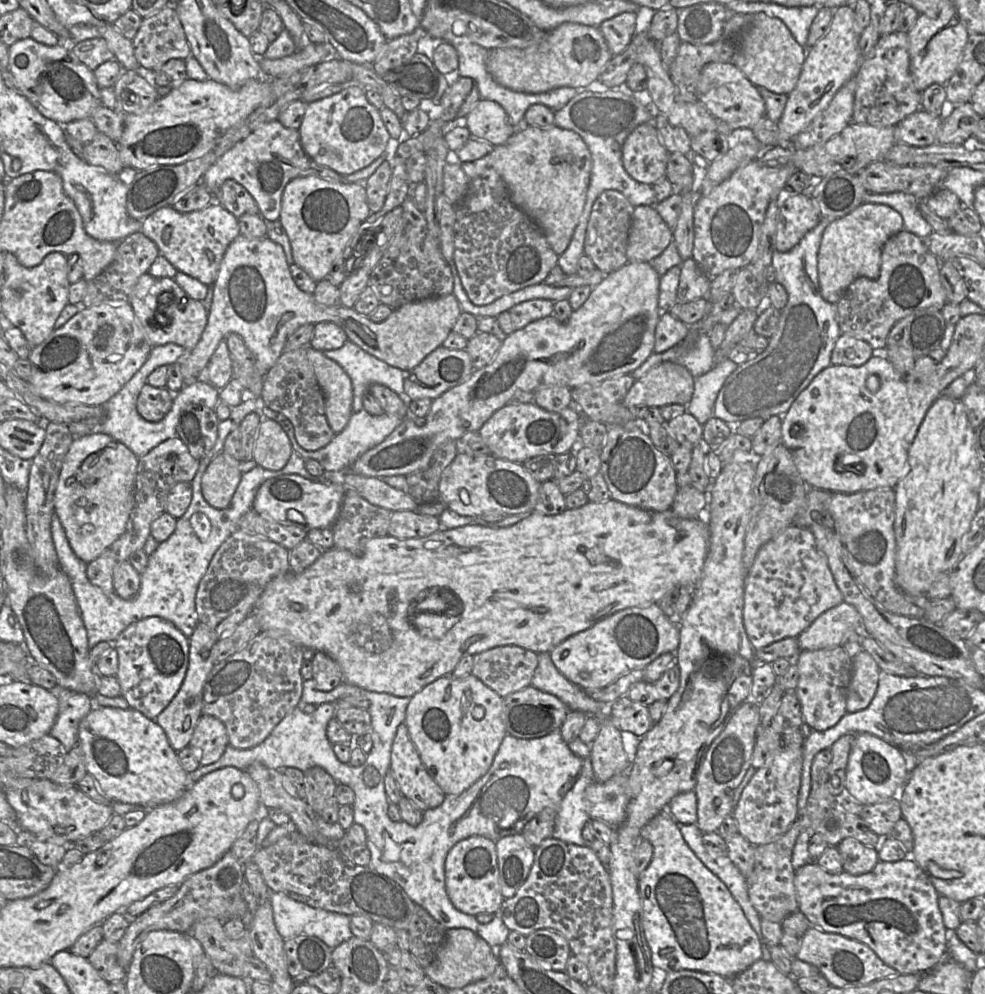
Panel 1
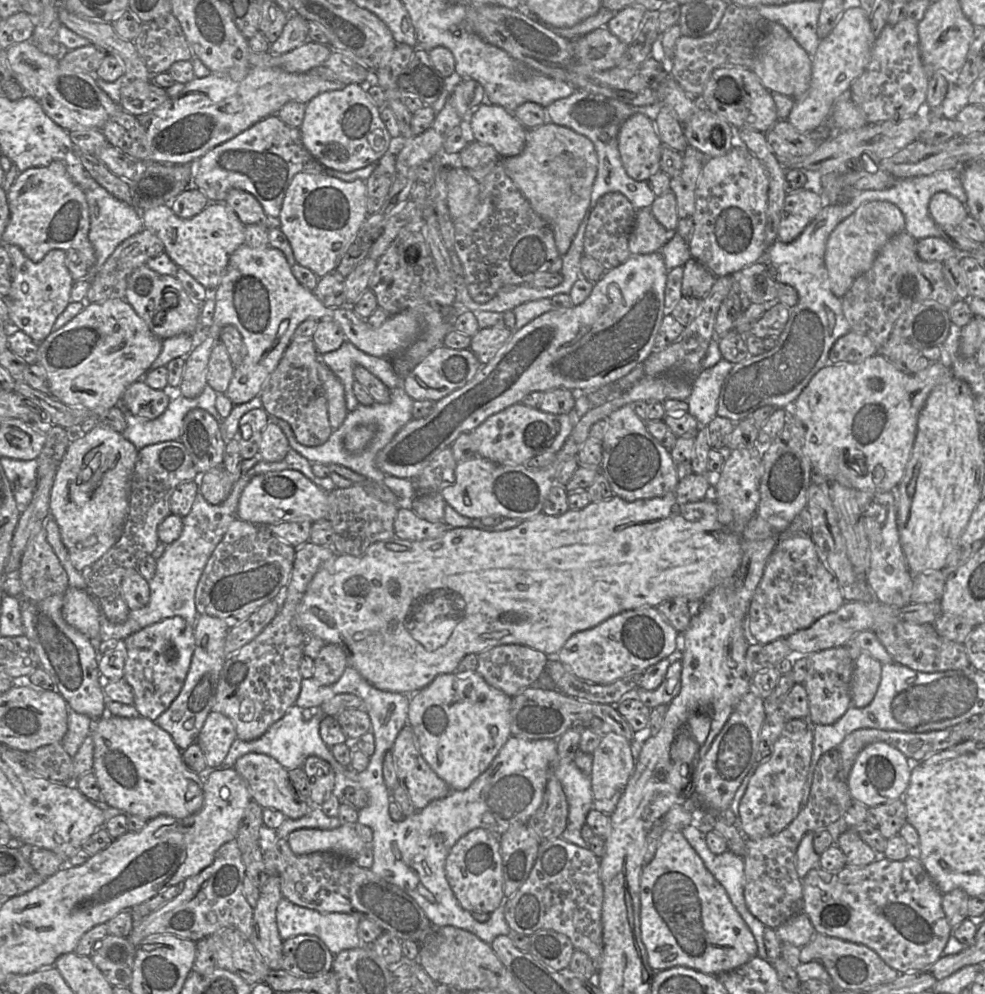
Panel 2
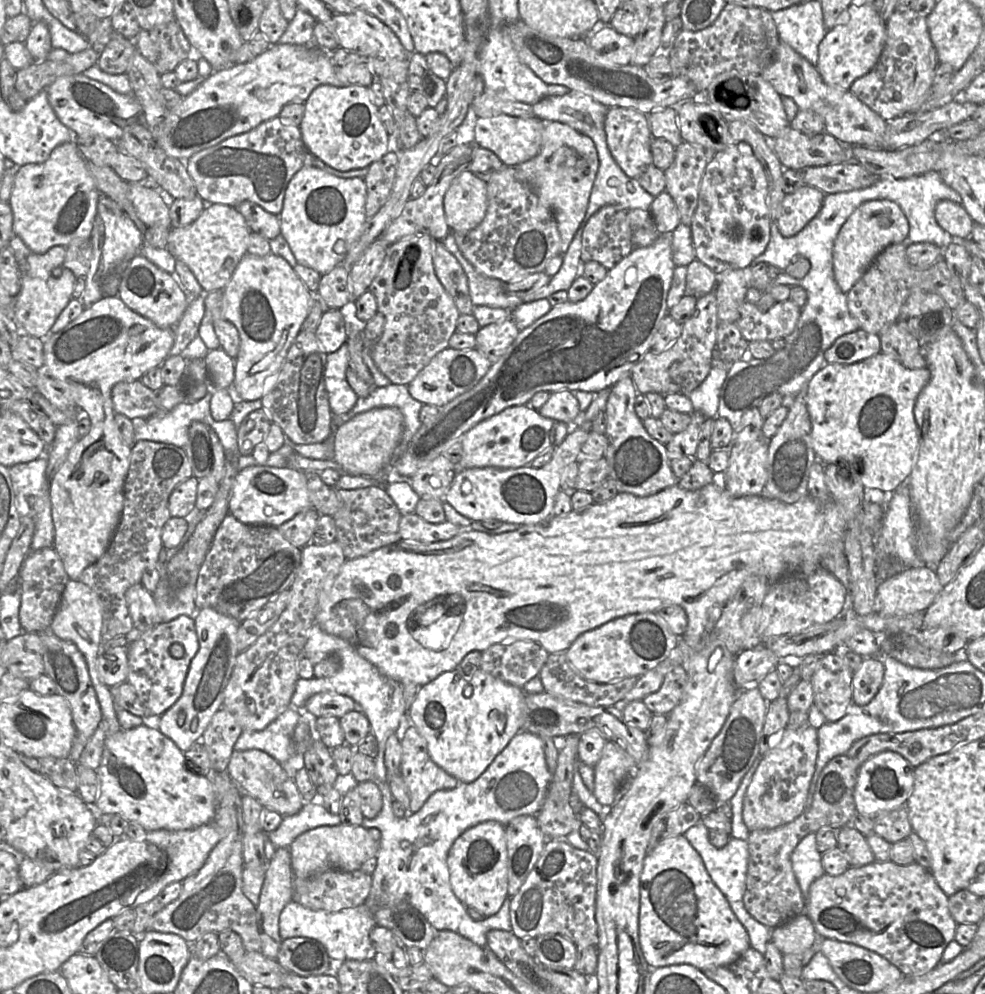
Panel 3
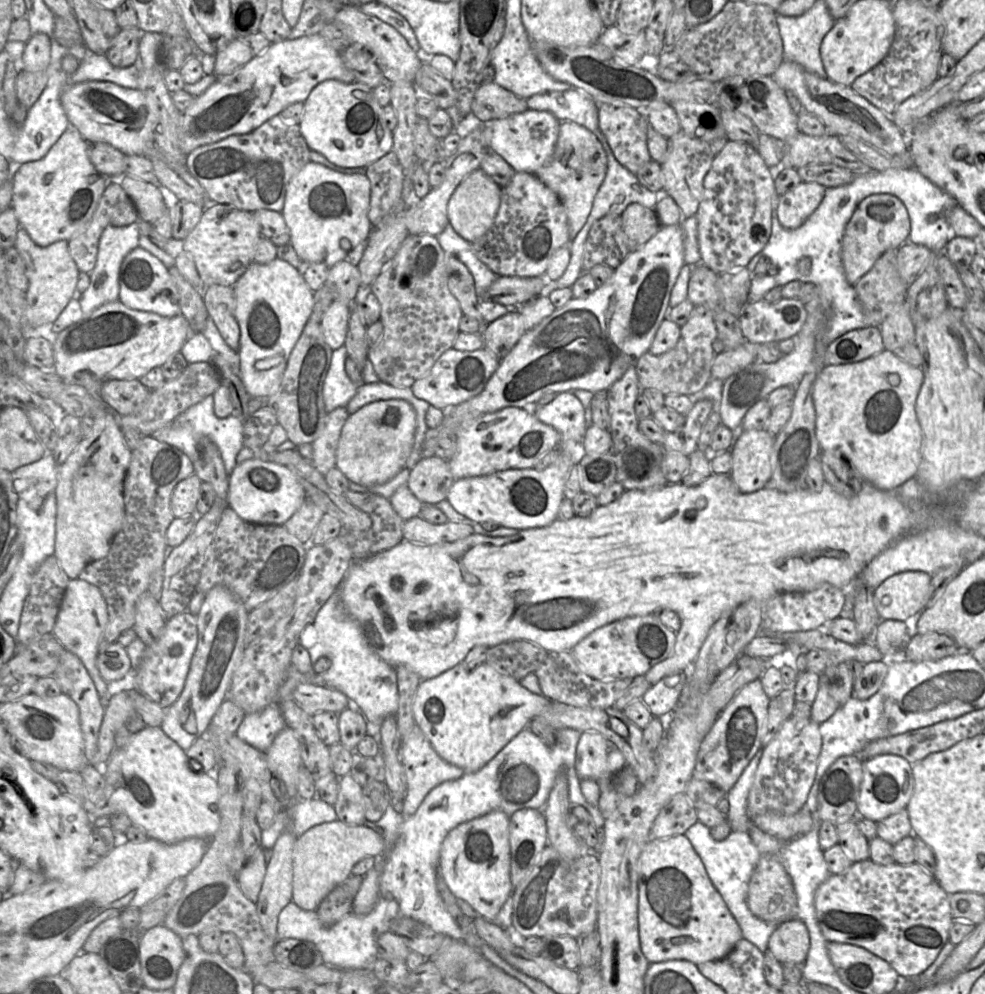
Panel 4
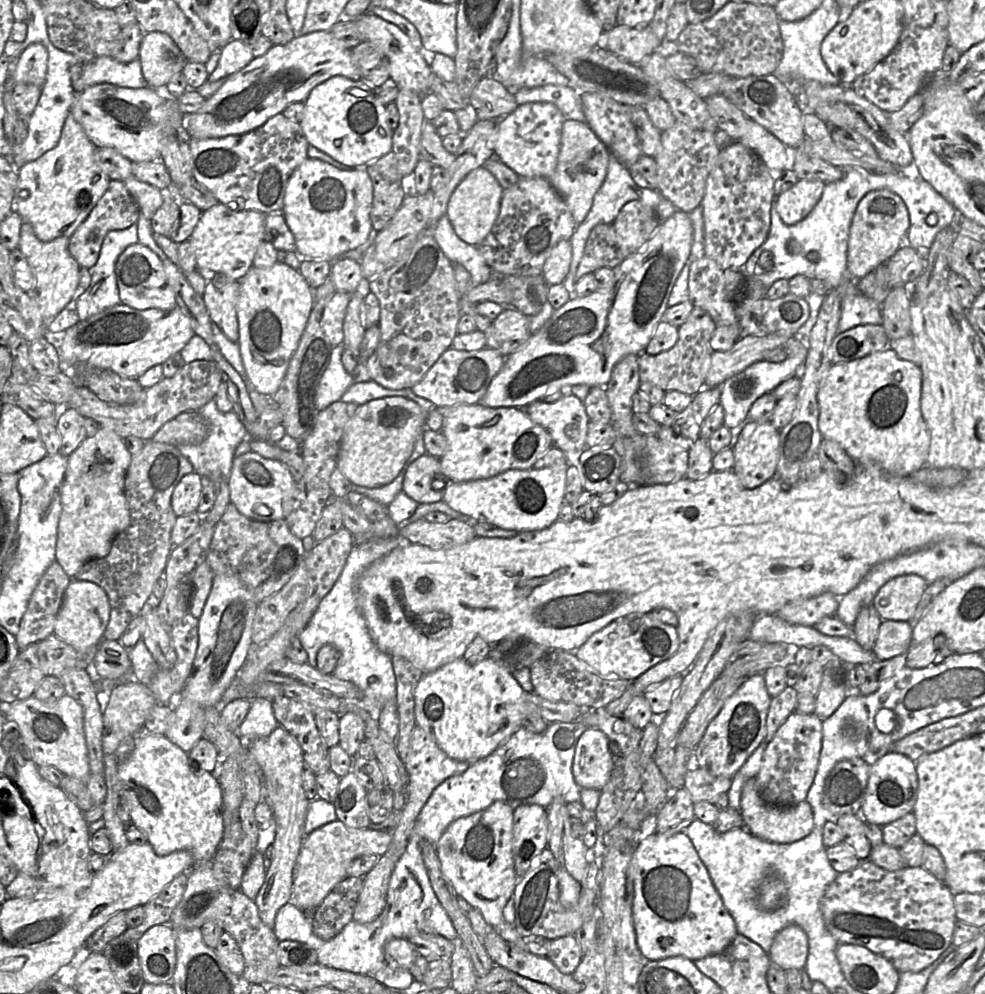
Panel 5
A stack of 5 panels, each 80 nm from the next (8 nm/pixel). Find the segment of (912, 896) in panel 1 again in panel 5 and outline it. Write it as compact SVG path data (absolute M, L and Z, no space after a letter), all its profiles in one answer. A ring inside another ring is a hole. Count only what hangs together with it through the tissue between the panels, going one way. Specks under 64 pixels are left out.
M861 860L852 870L838 873L826 889L820 908L826 928L839 942L863 946L888 959L901 972L919 972L932 963L952 944L956 923L954 894L947 885L920 867L906 866L889 871L869 860Z

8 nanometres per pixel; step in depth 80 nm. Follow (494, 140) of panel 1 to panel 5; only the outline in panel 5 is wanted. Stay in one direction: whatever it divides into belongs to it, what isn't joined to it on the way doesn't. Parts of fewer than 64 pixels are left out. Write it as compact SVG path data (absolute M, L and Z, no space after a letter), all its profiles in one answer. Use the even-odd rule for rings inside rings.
M552 103L520 105L514 112L498 121L495 155L520 177L548 179L557 166L565 120L562 112Z

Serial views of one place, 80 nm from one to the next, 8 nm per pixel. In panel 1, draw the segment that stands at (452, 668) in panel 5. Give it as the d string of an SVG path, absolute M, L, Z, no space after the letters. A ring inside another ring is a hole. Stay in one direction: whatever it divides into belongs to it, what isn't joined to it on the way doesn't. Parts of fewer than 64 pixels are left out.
M473 674L462 678L447 675L427 685L411 697L405 724L427 771L446 795L460 795L482 778L508 735L504 699Z

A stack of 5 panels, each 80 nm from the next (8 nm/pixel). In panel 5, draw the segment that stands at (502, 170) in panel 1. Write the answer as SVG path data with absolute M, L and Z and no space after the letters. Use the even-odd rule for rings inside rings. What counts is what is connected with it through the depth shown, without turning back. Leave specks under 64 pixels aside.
M564 121L557 166L547 180L561 195L577 225L586 218L594 197L606 178L609 156L610 150L586 122Z

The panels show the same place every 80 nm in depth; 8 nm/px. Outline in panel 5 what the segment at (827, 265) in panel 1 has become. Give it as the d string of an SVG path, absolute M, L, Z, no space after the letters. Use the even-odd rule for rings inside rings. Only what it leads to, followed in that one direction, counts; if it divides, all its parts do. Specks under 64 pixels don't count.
M889 190L868 192L859 202L850 225L847 269L856 279L887 262L904 243L909 230L909 213L904 201Z

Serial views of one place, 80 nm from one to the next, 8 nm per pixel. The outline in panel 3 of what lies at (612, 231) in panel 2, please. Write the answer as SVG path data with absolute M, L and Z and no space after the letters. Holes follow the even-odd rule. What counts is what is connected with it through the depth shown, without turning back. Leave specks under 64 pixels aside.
M606 205L590 218L582 236L582 263L595 261L610 270L633 251L628 211L620 205Z

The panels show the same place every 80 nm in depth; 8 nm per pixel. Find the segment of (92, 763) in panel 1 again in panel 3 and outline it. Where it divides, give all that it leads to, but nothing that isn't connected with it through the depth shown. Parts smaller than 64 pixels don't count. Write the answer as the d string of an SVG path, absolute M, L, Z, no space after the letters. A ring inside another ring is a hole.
M142 724L108 735L100 766L94 770L100 781L99 809L136 822L147 832L193 829L215 816L215 770L211 768L206 776L190 771L184 752L159 729Z

